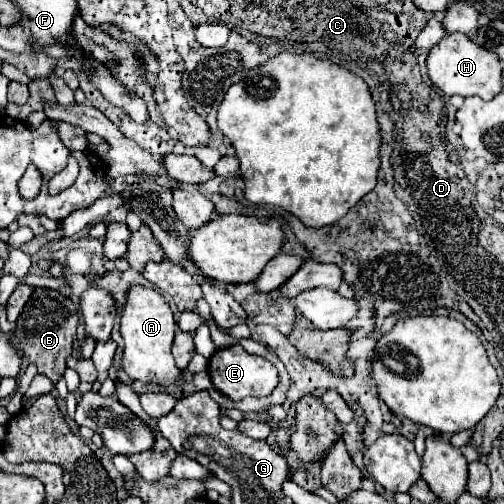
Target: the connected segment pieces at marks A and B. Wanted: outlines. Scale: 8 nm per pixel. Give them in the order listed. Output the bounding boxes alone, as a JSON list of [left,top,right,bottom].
[[120,285,184,385],[14,289,78,381]]

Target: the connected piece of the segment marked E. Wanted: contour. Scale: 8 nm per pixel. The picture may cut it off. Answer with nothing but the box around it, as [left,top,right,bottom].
[208,345,278,401]

